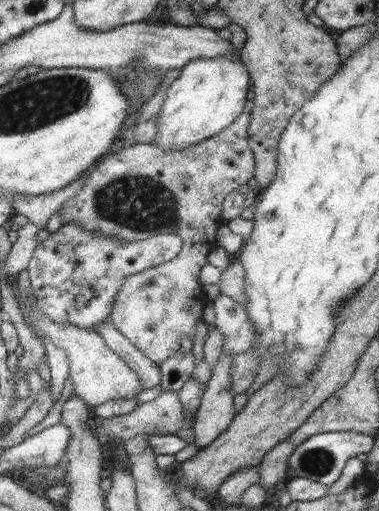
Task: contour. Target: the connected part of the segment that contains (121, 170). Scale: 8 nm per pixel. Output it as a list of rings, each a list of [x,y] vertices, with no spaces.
[[[250,111],[242,112],[221,132],[181,150],[161,150],[157,144],[147,143],[125,145],[119,151],[110,152],[105,156],[105,160],[101,160],[98,167],[88,174],[83,187],[69,200],[65,200],[57,210],[62,225],[75,222],[77,226],[81,226],[81,230],[95,232],[99,236],[115,236],[117,240],[125,242],[148,239],[157,233],[173,233],[181,238],[181,250],[169,262],[148,268],[149,274],[145,276],[135,273],[123,279],[121,289],[115,293],[115,300],[125,302],[113,302],[108,318],[137,350],[145,354],[145,358],[157,366],[179,350],[183,336],[192,340],[195,324],[202,320],[202,309],[208,299],[197,280],[209,250],[218,246],[215,230],[222,223],[220,214],[223,199],[229,191],[235,190],[254,176],[254,157],[247,142],[249,118]]]

